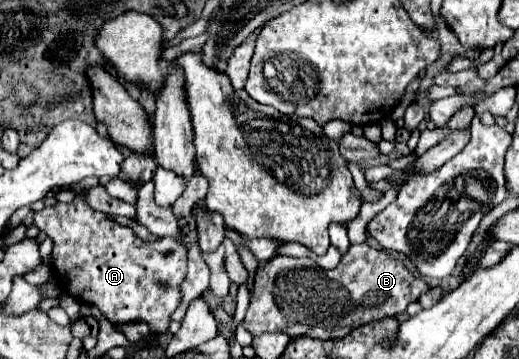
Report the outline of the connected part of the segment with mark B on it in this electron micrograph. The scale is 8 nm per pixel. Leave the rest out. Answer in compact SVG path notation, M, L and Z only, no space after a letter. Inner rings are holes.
M351 244L349 250L341 256L341 262L333 270L321 268L311 258L275 256L271 262L259 266L255 272L255 290L247 314L243 318L243 326L251 336L261 336L265 332L285 332L291 338L309 336L319 340L337 340L343 338L353 328L355 316L359 316L361 324L383 320L387 316L397 316L405 312L411 302L417 302L419 296L429 288L431 286L421 276L409 272L401 260L389 256L383 250L379 252L367 244Z

